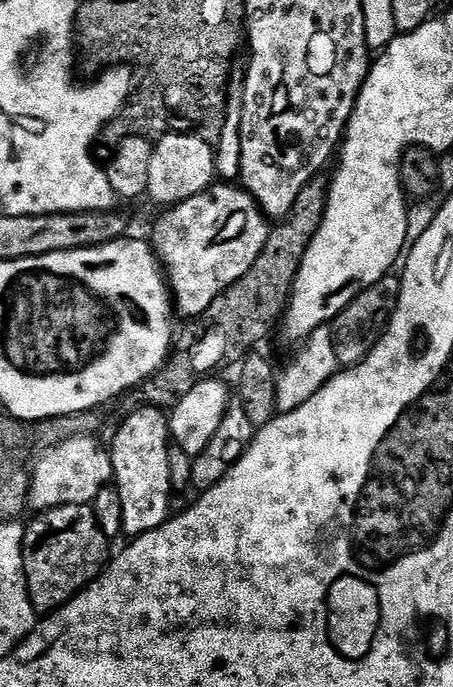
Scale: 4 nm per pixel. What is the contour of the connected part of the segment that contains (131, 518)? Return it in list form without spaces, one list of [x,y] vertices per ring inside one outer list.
[[[133,407],[133,412],[120,424],[116,437],[110,443],[112,453],[112,479],[118,494],[122,494],[122,526],[123,535],[135,538],[162,526],[169,519],[167,506],[170,504],[170,496],[174,491],[170,482],[170,420],[163,408]]]

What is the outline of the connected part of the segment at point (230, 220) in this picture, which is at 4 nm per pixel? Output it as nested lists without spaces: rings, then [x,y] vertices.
[[[216,182],[212,187],[165,207],[152,228],[150,243],[162,265],[177,313],[199,318],[204,311],[254,266],[270,231],[269,217],[243,186]]]

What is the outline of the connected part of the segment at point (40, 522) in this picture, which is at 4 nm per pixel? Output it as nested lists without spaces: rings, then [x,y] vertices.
[[[91,504],[49,508],[24,530],[24,577],[32,608],[38,614],[55,612],[85,586],[99,578],[108,566],[109,537],[102,534]]]

